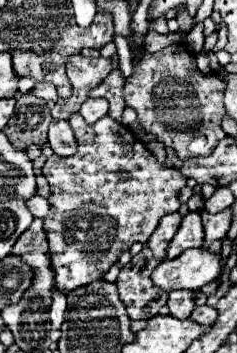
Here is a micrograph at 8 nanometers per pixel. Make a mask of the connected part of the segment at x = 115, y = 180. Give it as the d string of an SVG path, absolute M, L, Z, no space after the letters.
M73 113L69 123L79 143L77 153L71 157L51 155L43 165L43 175L51 187L51 209L43 219L43 227L51 249L55 283L61 291L103 277L135 241L147 243L159 219L179 209L179 191L187 185L179 169L157 163L145 143L109 115L87 125L79 113Z

